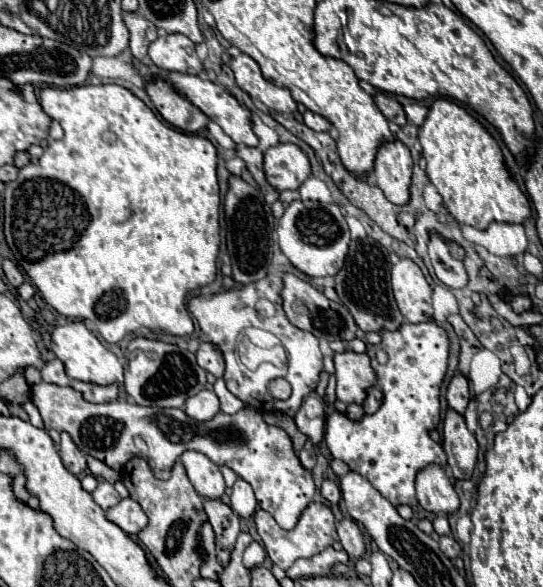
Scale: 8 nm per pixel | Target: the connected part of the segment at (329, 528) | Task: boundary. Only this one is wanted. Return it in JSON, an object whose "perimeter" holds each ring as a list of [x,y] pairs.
{"perimeter":[[[310,502],[306,506],[306,510],[300,514],[300,520],[292,530],[282,530],[276,524],[276,520],[266,510],[260,510],[260,508],[254,512],[254,522],[256,522],[256,530],[266,546],[266,552],[268,552],[272,564],[280,566],[282,570],[288,570],[298,558],[314,556],[338,540],[338,532],[336,532],[338,520],[334,518],[332,510],[322,502]]]}

